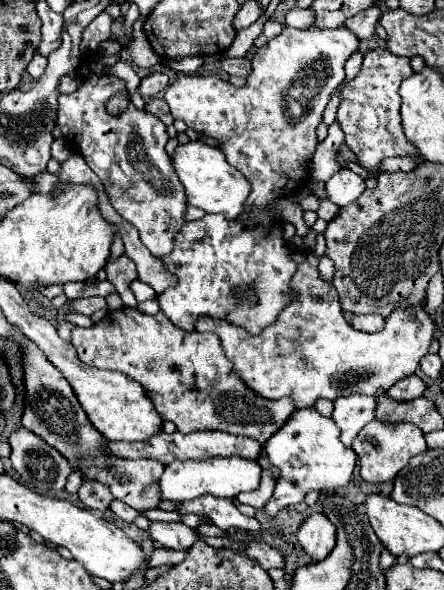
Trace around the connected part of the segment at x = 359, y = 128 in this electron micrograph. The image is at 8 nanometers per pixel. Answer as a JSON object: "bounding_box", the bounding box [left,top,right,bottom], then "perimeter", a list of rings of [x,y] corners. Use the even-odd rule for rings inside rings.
{"bounding_box":[336,48,420,172],"perimeter":[[[372,48],[364,54],[362,70],[354,80],[350,80],[342,90],[342,102],[338,108],[336,120],[340,122],[346,144],[356,152],[360,164],[372,172],[378,172],[378,164],[384,158],[390,156],[412,156],[416,162],[420,162],[414,148],[410,148],[410,142],[406,140],[402,132],[402,120],[400,120],[400,94],[398,88],[402,80],[406,80],[412,74],[412,68],[408,64],[406,56],[398,56],[388,52],[388,48]]]}

